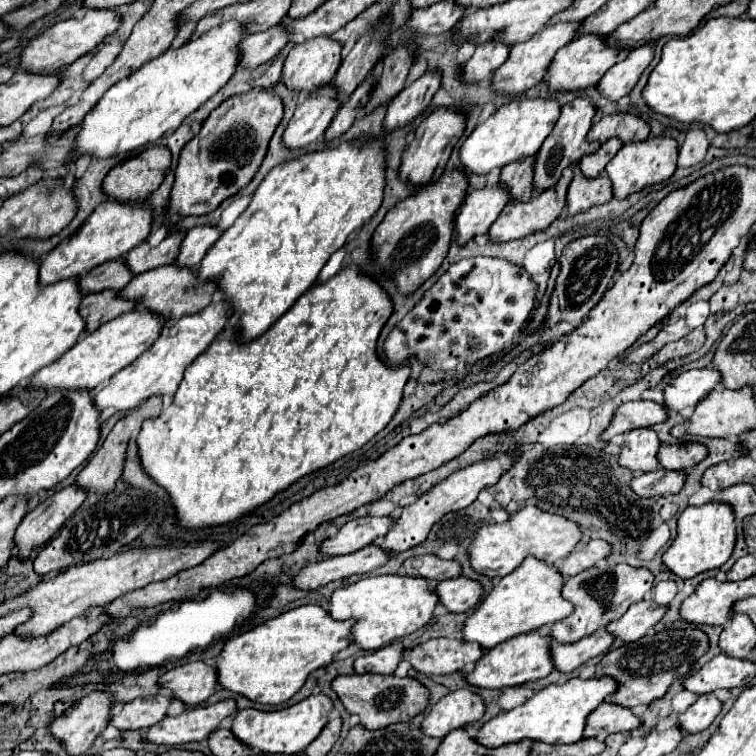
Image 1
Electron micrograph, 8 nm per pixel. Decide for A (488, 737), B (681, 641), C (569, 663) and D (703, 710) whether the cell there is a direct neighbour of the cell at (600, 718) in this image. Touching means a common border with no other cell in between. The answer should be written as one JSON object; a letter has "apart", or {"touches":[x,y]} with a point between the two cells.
{"A":{"touches":[587,717]},"B":{"touches":[618,704]},"C":"apart","D":"apart"}

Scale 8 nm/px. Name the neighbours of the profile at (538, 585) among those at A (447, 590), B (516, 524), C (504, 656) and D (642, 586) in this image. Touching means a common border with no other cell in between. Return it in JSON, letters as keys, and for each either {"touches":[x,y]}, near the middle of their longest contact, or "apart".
{"A":{"touches":[477,603]},"B":{"touches":[523,561]},"C":{"touches":[514,636]},"D":{"touches":[564,599]}}

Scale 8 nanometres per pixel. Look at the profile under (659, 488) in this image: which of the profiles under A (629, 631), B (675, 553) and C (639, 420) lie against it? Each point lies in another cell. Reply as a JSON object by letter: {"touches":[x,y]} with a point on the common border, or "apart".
{"A":"apart","B":"apart","C":"apart"}

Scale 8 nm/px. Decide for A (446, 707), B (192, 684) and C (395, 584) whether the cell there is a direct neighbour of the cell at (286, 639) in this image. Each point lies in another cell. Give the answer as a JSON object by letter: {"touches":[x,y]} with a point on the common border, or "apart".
{"A":"apart","B":{"touches":[216,674]},"C":{"touches":[344,619]}}

